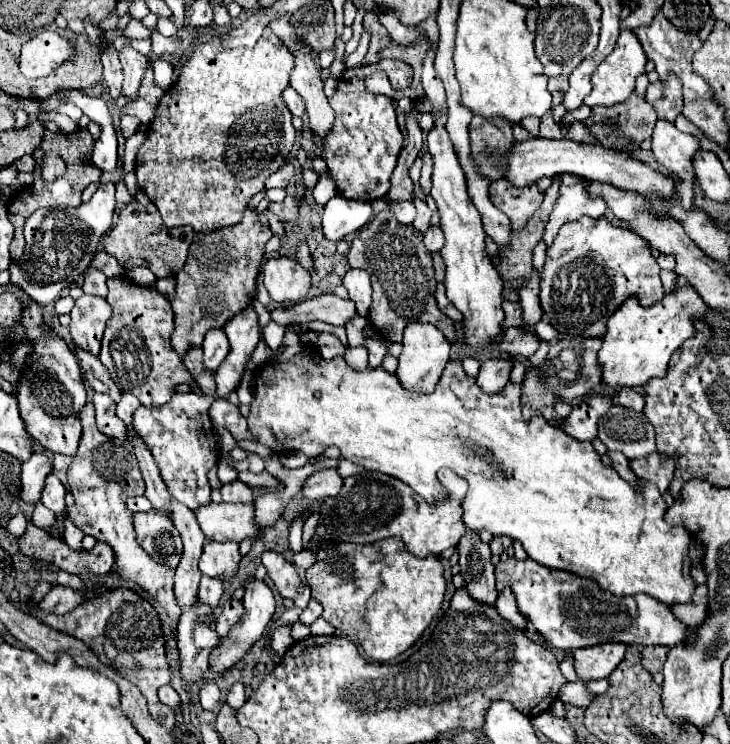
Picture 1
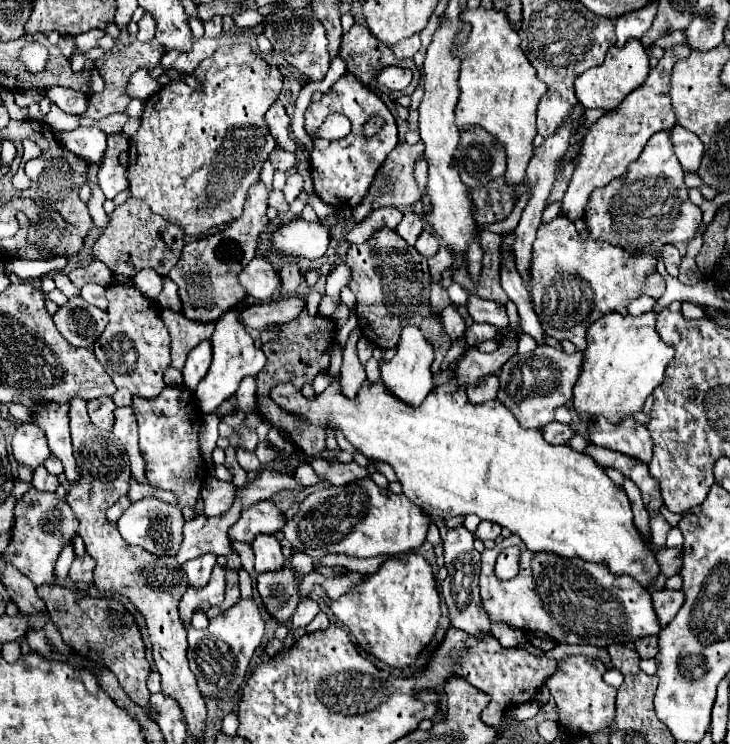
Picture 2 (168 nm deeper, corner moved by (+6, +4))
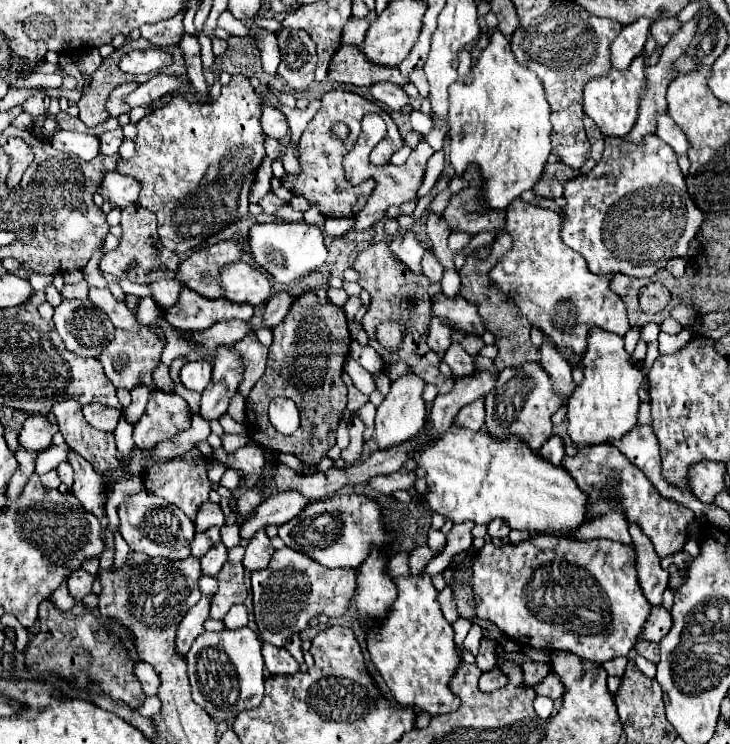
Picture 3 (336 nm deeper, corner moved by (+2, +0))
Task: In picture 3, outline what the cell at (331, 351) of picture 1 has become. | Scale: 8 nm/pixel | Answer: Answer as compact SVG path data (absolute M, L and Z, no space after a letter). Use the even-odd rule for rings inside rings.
M340 420L340 422L338 422L338 430L336 430L336 446L346 448L348 442L350 442L350 436L348 436L348 422L346 422L346 420Z

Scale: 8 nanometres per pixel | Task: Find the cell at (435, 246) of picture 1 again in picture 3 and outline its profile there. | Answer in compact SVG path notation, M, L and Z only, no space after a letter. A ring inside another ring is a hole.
M426 250L426 252L424 252L422 272L424 272L432 282L440 282L440 278L442 278L442 266L438 266L438 258L434 258L434 252L432 252L432 250Z

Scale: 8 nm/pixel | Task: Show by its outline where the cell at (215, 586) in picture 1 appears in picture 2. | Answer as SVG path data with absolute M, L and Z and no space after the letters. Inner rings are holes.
M204 554L200 558L188 560L182 568L184 568L186 576L188 576L190 586L204 586L210 580L210 572L212 572L214 564L216 564L214 554Z

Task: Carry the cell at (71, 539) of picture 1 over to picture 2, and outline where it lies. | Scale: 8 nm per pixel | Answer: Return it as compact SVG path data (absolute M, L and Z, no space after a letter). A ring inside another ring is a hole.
M66 546L62 550L62 554L58 556L58 562L56 562L56 568L54 568L54 576L58 580L64 580L68 576L68 570L70 570L72 560L74 560L74 548L72 546Z

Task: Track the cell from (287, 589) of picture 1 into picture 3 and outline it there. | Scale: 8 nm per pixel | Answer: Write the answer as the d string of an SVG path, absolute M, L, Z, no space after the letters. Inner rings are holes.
M260 530L256 532L250 542L248 542L248 548L246 548L246 554L244 554L244 568L248 570L266 570L270 566L270 560L274 556L276 548L272 546L266 530Z

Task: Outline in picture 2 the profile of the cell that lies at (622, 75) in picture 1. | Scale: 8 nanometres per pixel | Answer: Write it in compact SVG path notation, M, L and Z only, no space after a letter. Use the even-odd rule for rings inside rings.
M630 40L622 50L618 50L616 46L608 50L604 62L598 68L590 68L586 72L582 72L576 82L576 98L580 100L580 104L584 108L600 108L600 110L616 110L620 106L620 102L636 88L640 88L646 80L650 72L648 66L648 52L646 48L638 42L638 40Z

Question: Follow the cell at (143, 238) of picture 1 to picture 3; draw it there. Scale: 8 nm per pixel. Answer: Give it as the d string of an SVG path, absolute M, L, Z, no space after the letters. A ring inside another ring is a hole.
M132 204L122 208L122 236L120 236L120 244L118 248L106 252L100 260L100 270L106 274L112 274L116 278L128 278L130 282L138 282L138 284L150 284L162 278L174 278L178 266L180 266L180 258L172 252L166 250L160 244L158 232L156 232L156 214Z

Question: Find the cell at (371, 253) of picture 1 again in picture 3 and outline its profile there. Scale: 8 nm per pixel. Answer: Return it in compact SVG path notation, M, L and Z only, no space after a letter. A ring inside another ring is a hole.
M374 242L370 244L366 250L362 250L352 266L360 280L358 284L370 292L372 300L368 306L368 312L362 318L362 328L366 330L368 338L370 338L370 346L382 356L384 362L396 362L396 360L404 360L422 380L432 382L434 386L438 386L438 394L446 394L452 390L452 380L444 378L440 374L440 356L428 346L428 324L430 324L430 294L428 294L428 286L432 284L430 280L424 278L422 272L414 274L412 270L406 270L406 266L402 266L402 262L398 262L398 258L394 258L390 254L390 246L388 242ZM382 322L402 322L404 324L404 340L400 344L400 348L396 352L388 352L376 338L376 326Z

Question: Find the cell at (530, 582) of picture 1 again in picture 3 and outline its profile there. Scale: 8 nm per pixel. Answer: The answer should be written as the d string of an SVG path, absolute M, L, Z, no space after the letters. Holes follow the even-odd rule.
M540 534L518 544L494 546L486 542L472 566L474 594L478 596L476 616L492 620L514 642L538 650L566 650L598 664L614 656L628 656L642 636L642 626L652 608L638 584L634 562L634 548L614 540L570 540Z

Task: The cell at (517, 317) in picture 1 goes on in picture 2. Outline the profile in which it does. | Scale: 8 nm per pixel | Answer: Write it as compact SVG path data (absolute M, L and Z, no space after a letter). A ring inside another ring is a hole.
M468 296L468 314L474 322L484 322L484 324L492 324L496 328L506 328L508 326L508 314L506 308L502 304L496 304L492 300L484 300L478 296Z

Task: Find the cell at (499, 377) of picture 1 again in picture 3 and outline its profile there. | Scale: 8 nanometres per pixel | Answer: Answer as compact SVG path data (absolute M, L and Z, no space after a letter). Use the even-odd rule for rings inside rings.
M482 400L472 402L472 404L466 404L458 412L458 416L454 418L454 424L464 426L468 430L480 430L482 424L484 424L484 406L482 406Z

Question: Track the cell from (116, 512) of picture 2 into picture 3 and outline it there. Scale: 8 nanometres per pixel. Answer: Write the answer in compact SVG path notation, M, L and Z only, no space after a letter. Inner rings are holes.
M116 530L115 532L114 548L115 553L113 565L116 566L116 568L120 568L120 566L122 566L122 564L124 564L124 562L126 561L126 557L130 552L130 549L126 544L125 540L123 539L120 530Z

